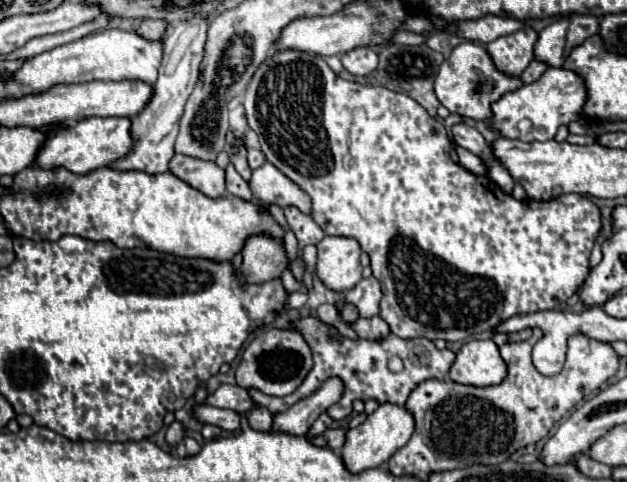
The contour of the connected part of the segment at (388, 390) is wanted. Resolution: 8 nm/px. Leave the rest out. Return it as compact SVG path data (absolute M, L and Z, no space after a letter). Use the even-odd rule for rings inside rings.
M306 317L306 319L300 319L298 325L296 325L296 331L304 333L304 339L308 341L308 345L312 347L312 353L314 353L314 367L312 371L308 373L308 377L304 379L304 383L288 397L270 397L270 395L264 395L256 389L248 389L248 393L252 395L254 403L258 407L268 407L272 413L282 413L286 411L290 405L294 405L296 401L300 401L302 397L308 397L312 395L328 377L332 375L338 375L342 377L344 381L344 395L342 399L332 405L328 409L328 415L332 419L344 419L352 413L352 401L356 399L362 399L362 401L368 401L368 399L374 399L378 401L380 405L384 403L392 403L392 405L398 405L402 407L410 395L410 391L426 381L426 379L444 379L452 361L454 361L454 353L448 351L448 349L436 349L436 345L430 341L430 339L400 339L396 335L388 335L386 339L382 341L366 341L366 339L346 339L346 337L340 337L338 339L330 339L330 335L336 335L338 331L318 319L312 319L312 317ZM398 355L402 361L404 361L404 371L400 373L392 373L388 369L388 359Z

